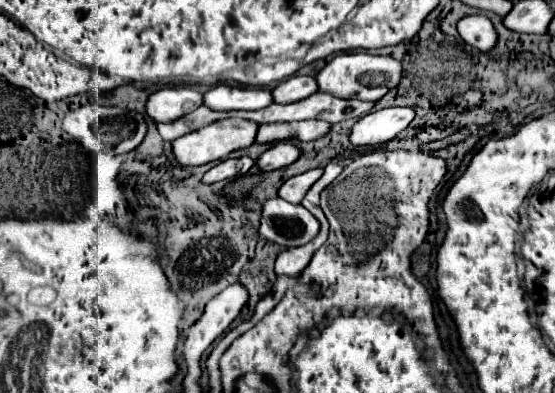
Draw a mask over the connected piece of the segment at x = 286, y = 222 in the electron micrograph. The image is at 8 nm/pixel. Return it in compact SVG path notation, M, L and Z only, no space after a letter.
M280 197L268 199L262 209L262 225L258 229L262 239L280 247L292 249L310 243L320 231L318 219L302 205L288 203Z

